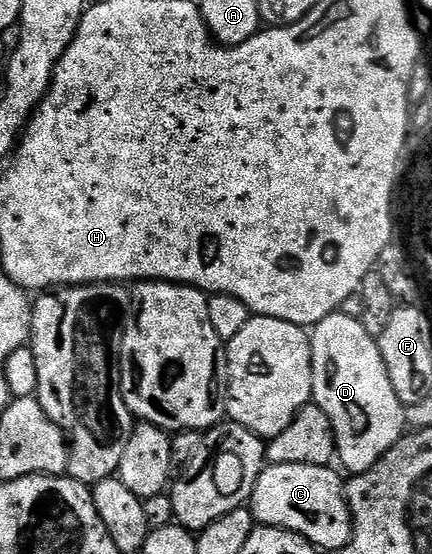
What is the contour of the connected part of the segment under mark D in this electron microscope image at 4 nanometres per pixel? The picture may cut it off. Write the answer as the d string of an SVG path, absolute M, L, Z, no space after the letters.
M344 311L331 313L322 319L311 330L312 343L312 401L326 415L330 415L330 423L336 432L336 452L339 464L349 469L349 474L364 473L386 451L397 445L406 432L406 407L398 399L394 387L390 383L390 375L386 371L386 363L380 354L377 338L371 337L366 327L360 322L359 316L347 317Z

